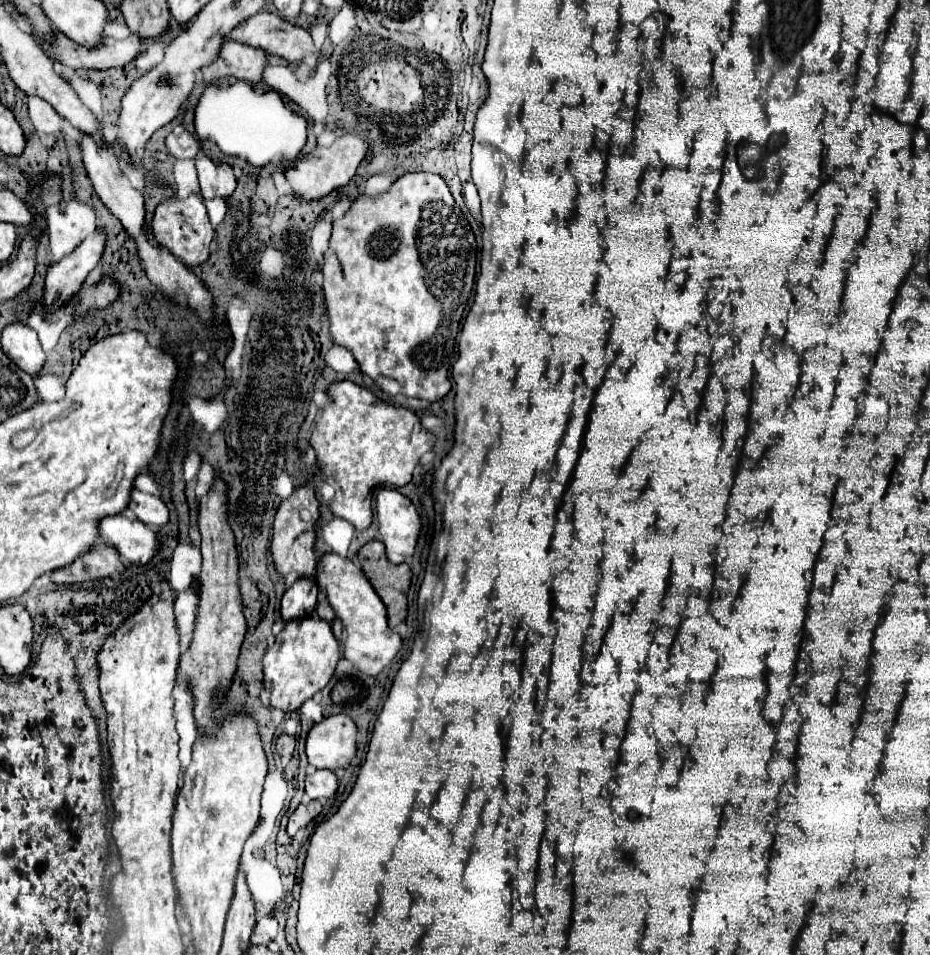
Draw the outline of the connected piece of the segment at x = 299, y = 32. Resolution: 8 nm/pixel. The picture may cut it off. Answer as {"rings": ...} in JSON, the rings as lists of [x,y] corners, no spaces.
{"rings":[[[268,11],[256,13],[256,17],[250,17],[248,21],[244,21],[244,25],[238,25],[234,29],[234,33],[228,33],[228,39],[240,41],[240,43],[246,43],[246,45],[252,45],[252,47],[266,49],[266,53],[278,55],[278,57],[282,57],[290,63],[300,63],[304,57],[310,57],[314,53],[318,53],[318,57],[320,57],[320,51],[314,47],[308,29],[292,25],[292,23],[284,21],[282,17],[278,17],[274,13],[268,13]]]}

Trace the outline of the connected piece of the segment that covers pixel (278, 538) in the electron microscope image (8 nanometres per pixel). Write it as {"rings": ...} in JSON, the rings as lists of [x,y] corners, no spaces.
{"rings":[[[312,483],[296,487],[294,493],[284,499],[276,511],[274,519],[274,537],[272,537],[272,559],[278,573],[300,573],[308,575],[316,567],[316,523],[320,519],[320,503]]]}

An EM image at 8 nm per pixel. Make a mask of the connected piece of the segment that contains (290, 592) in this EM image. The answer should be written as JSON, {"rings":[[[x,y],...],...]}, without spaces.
{"rings":[[[298,577],[282,597],[282,617],[292,621],[312,615],[316,609],[316,593],[318,585],[314,577]]]}

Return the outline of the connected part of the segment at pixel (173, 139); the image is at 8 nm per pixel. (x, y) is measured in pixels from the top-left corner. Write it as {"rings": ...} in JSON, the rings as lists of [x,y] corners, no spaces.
{"rings":[[[182,133],[168,135],[166,145],[168,145],[170,155],[174,155],[176,159],[194,159],[202,151],[198,139],[182,139]]]}

